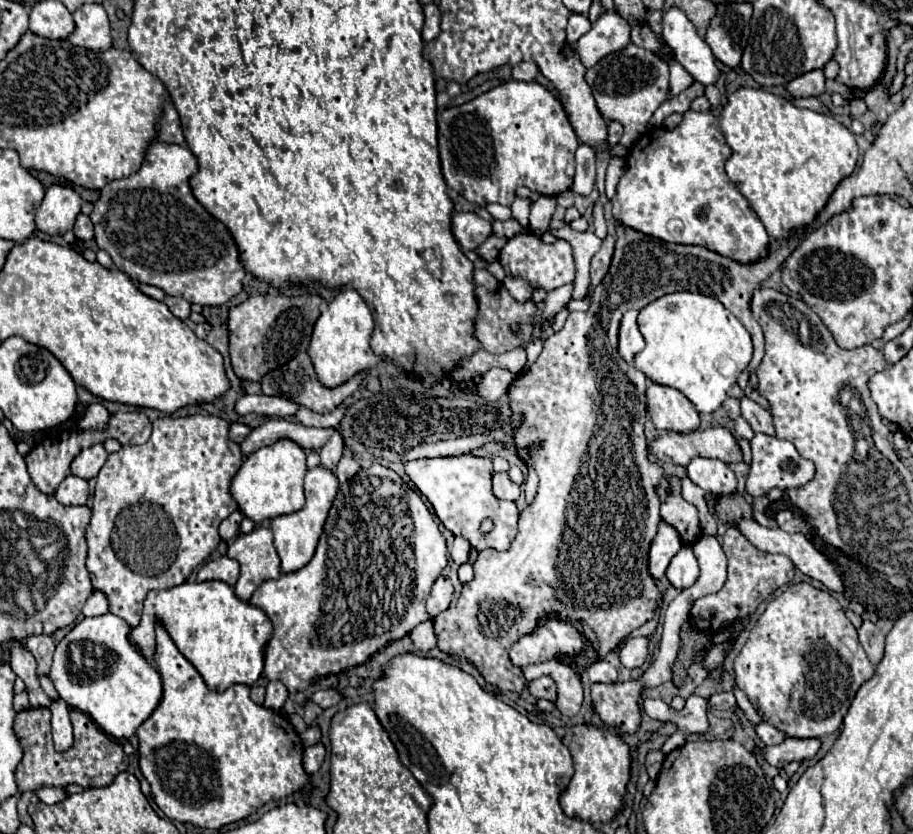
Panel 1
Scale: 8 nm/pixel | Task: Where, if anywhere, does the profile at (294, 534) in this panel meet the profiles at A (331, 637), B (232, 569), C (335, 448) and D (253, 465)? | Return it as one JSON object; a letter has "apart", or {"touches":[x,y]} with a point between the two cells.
{"A":{"touches":[319,536]},"B":"apart","C":{"touches":[326,469]},"D":{"touches":[303,504]}}

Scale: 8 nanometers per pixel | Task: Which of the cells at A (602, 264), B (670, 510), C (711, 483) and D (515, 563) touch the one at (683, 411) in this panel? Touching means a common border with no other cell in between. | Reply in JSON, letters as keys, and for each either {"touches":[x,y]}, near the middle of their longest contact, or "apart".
{"A":"apart","B":"apart","C":"apart","D":{"touches":[646,402]}}

